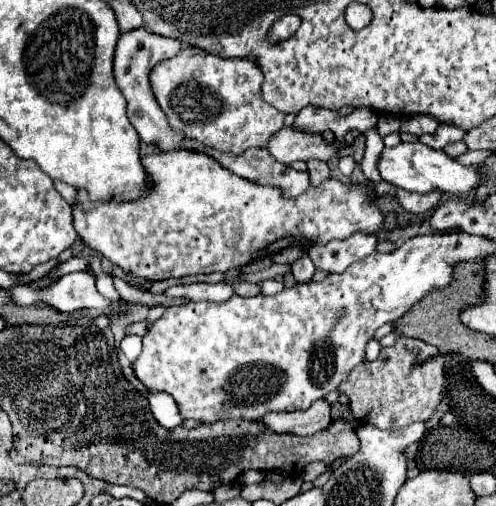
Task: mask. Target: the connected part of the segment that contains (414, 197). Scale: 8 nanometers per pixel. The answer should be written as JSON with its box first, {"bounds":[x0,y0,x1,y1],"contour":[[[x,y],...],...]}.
{"bounds":[396,189,442,213],"contour":[[[398,189],[396,197],[398,197],[398,203],[410,213],[426,213],[430,209],[436,209],[440,205],[440,201],[442,201],[440,191],[420,195],[420,193],[410,193],[406,189]]]}

